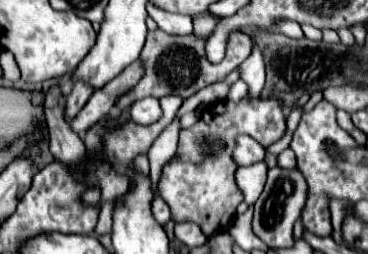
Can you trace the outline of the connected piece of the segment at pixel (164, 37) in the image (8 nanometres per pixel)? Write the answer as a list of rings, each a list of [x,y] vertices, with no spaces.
[[[152,30],[152,32],[148,32],[144,50],[140,54],[140,64],[144,68],[144,74],[142,74],[140,82],[134,88],[130,88],[126,94],[122,94],[118,98],[116,110],[122,112],[122,110],[130,108],[130,104],[134,100],[140,100],[140,98],[146,98],[146,96],[162,98],[162,96],[174,94],[174,96],[180,96],[180,98],[186,100],[192,94],[196,94],[198,90],[202,90],[202,88],[206,88],[206,86],[222,80],[230,70],[238,68],[250,56],[250,50],[252,50],[250,36],[244,34],[244,32],[234,32],[234,34],[228,36],[226,56],[218,64],[208,62],[204,46],[206,46],[206,40],[202,40],[196,34],[172,36],[172,34],[166,34],[164,30]]]

